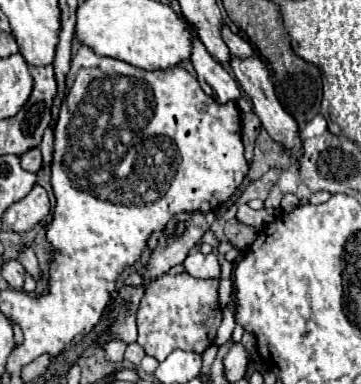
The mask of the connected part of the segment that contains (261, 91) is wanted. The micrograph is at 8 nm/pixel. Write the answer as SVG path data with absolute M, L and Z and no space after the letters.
M251 56L247 60L239 60L239 58L233 58L231 60L231 66L233 66L233 72L235 72L235 78L239 82L239 86L247 92L247 96L251 98L253 102L253 110L255 114L259 116L263 128L269 132L269 136L277 142L281 142L289 152L295 152L297 156L301 156L301 140L299 140L299 132L297 132L297 122L283 110L283 106L279 104L277 96L275 96L275 90L273 90L273 82L271 82L271 76L269 76L269 70L267 66L261 62L259 56Z

